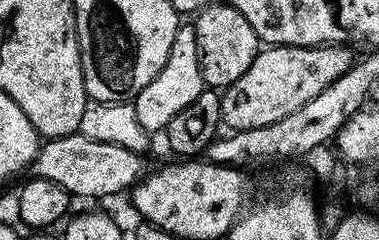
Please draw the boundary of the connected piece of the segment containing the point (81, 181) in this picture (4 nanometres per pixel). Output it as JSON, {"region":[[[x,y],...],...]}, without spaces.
{"region":[[[82,133],[71,134],[65,138],[47,139],[37,149],[36,159],[30,170],[35,177],[54,180],[62,184],[66,192],[80,198],[108,198],[111,194],[131,191],[132,187],[144,177],[143,157],[114,143],[91,139]]]}

